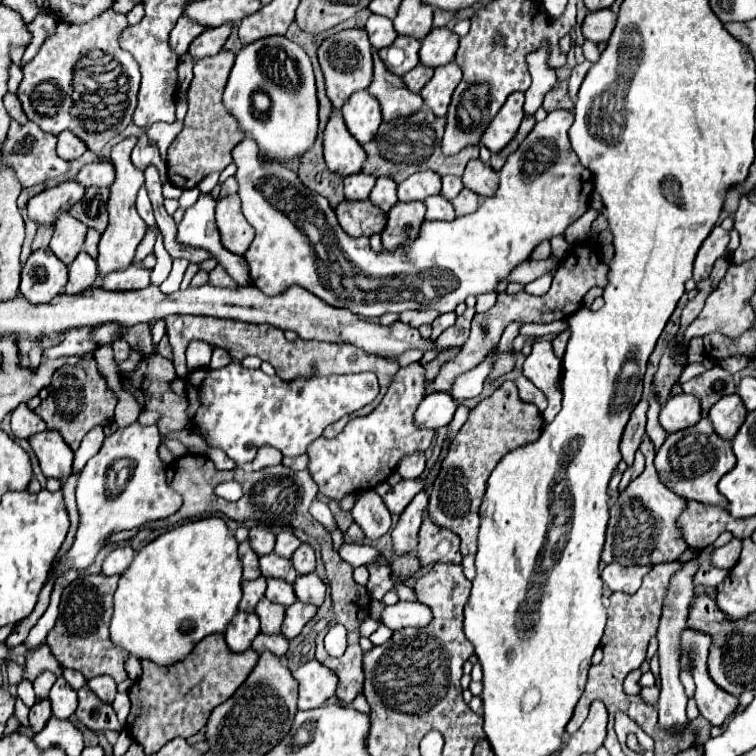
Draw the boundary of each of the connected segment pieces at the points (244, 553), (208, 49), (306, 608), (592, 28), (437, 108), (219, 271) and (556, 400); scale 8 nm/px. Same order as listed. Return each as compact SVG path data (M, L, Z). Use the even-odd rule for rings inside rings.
M243 541L239 545L239 559L241 559L241 565L243 565L243 579L257 579L257 577L261 577L259 557L255 555L255 551L251 549L251 545L247 541Z
M221 25L221 27L213 27L213 29L205 29L199 37L195 37L195 41L189 45L189 55L193 59L203 59L207 55L217 55L223 47L223 43L227 41L231 33L231 25Z
M293 603L287 607L287 613L285 613L285 621L283 621L283 629L281 633L287 637L287 639L293 639L301 633L301 629L317 615L317 607L315 605L305 605L305 603Z
M611 9L587 13L587 17L583 21L583 37L593 43L607 41L611 37L615 23L617 23L617 15Z
M451 61L447 65L441 65L435 69L433 79L423 87L421 97L425 101L425 105L435 113L435 115L445 115L451 95L455 91L455 87L459 85L461 79L461 67Z
M215 267L213 271L209 271L209 283L213 285L213 287L231 287L231 289L237 289L239 285L227 275L227 271L223 269L223 267Z
M537 339L533 343L531 355L523 363L523 375L531 379L547 395L549 405L543 411L543 417L547 423L551 423L561 409L561 393L557 387L561 375L561 359L555 357L547 339Z

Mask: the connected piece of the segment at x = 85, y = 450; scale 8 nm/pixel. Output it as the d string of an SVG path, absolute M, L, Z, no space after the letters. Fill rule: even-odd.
M93 427L81 441L79 449L75 451L75 461L73 461L73 473L80 472L85 463L101 449L105 441L105 435L103 435L103 427Z

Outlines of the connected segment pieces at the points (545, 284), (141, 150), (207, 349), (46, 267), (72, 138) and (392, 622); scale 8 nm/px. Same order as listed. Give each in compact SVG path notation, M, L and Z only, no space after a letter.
M545 273L543 277L527 283L527 285L525 285L525 293L529 293L529 295L545 295L545 293L549 291L549 285L551 285L552 279L552 273Z
M147 135L139 137L139 143L135 145L135 149L133 149L133 153L131 153L131 161L133 161L133 165L142 171L144 171L149 164L154 164L159 170L161 182L163 184L168 182L167 165L161 159L158 148L147 141Z
M195 339L187 347L187 367L189 371L195 371L199 367L207 367L211 361L213 347L209 343L203 343L201 339Z
M51 249L33 251L23 265L21 295L29 303L47 303L65 291L69 269L55 257Z
M63 131L63 133L59 133L57 137L59 137L57 153L59 153L61 159L73 161L73 159L81 157L81 155L87 151L87 145L85 145L77 135L71 135L71 131Z
M399 601L383 611L383 623L395 631L405 627L427 627L431 619L431 609L421 601Z

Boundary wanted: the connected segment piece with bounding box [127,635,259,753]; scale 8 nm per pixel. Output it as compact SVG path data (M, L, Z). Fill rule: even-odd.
M207 635L199 641L191 655L173 667L159 667L143 659L143 675L129 689L131 713L127 717L127 731L145 747L147 753L159 751L163 743L175 737L191 737L205 727L211 711L225 703L237 687L253 671L259 655L253 649L233 653L223 635Z

